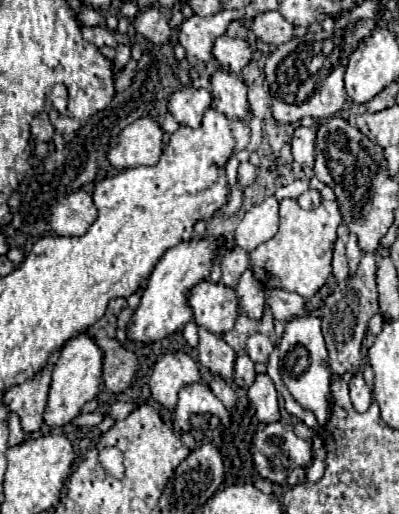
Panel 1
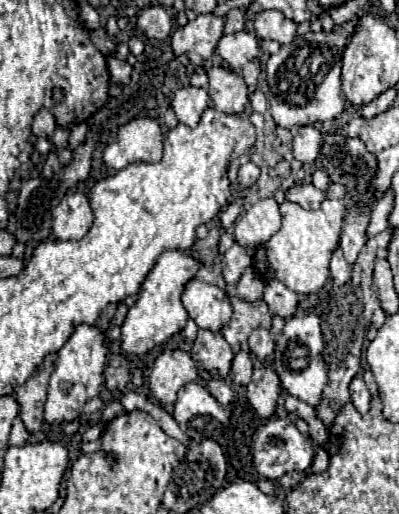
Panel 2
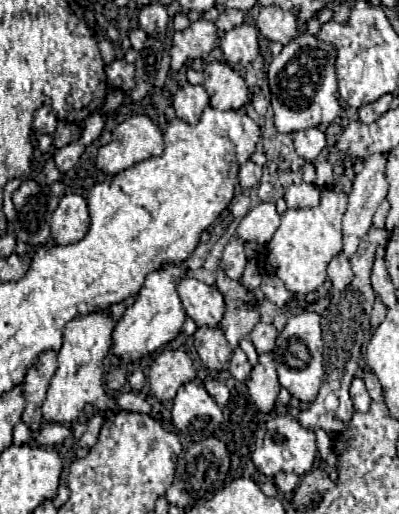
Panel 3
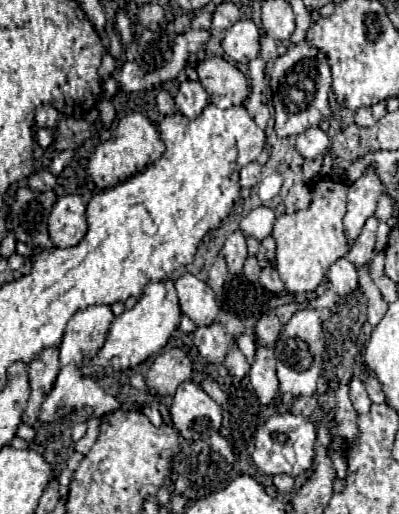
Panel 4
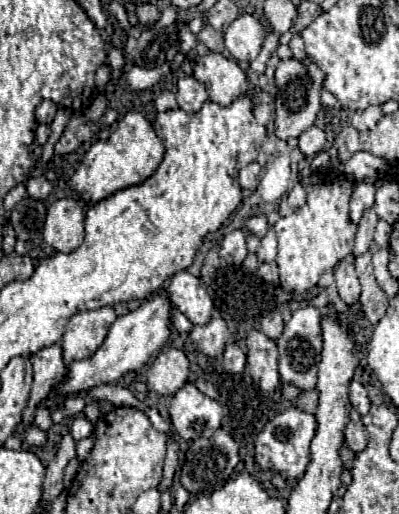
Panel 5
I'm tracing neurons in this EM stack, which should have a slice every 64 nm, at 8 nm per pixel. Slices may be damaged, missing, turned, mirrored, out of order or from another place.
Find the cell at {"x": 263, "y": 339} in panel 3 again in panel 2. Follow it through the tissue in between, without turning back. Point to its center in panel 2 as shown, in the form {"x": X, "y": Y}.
{"x": 261, "y": 344}

